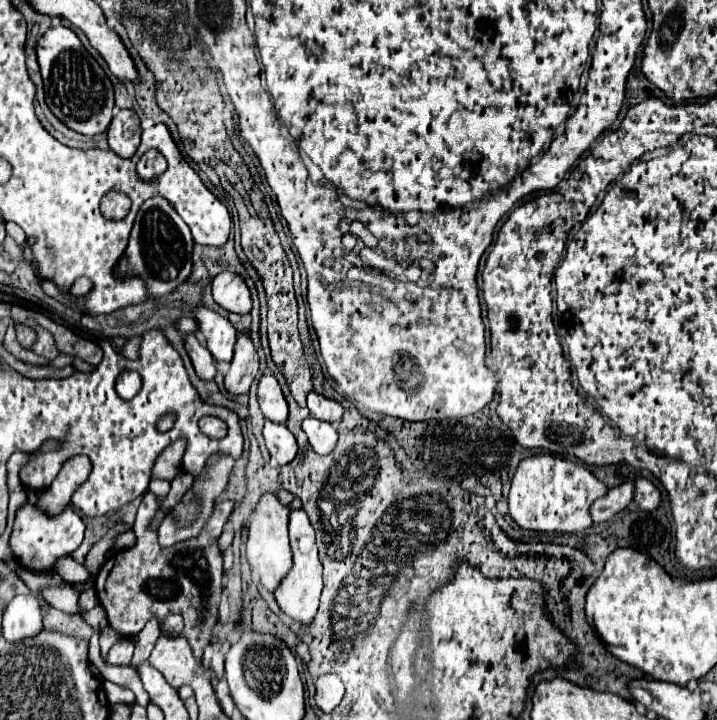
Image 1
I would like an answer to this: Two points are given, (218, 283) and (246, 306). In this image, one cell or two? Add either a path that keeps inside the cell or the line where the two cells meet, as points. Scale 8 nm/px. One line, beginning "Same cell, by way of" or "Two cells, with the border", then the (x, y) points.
Same cell, by way of (239, 306)

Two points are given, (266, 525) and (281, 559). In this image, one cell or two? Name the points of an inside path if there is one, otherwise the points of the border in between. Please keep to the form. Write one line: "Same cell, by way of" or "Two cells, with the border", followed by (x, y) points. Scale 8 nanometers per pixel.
Same cell, by way of (266, 542)

